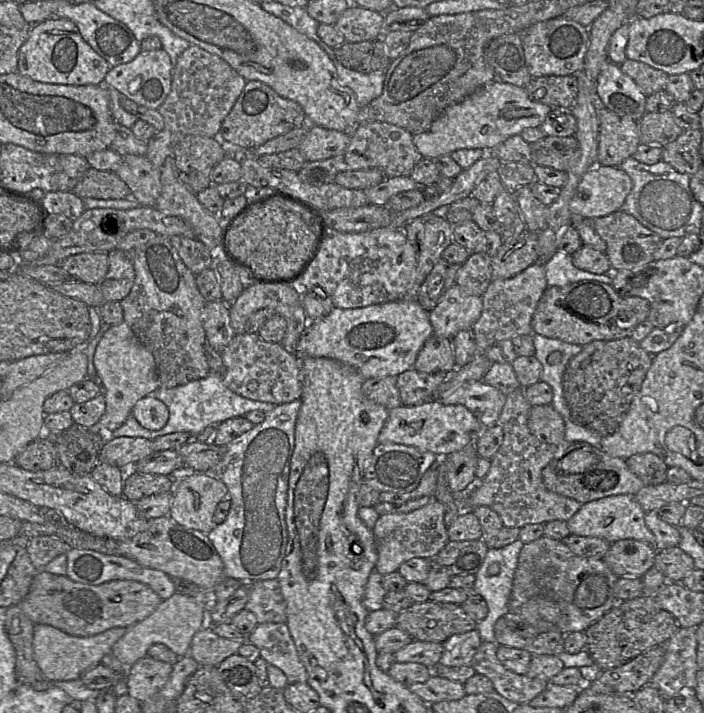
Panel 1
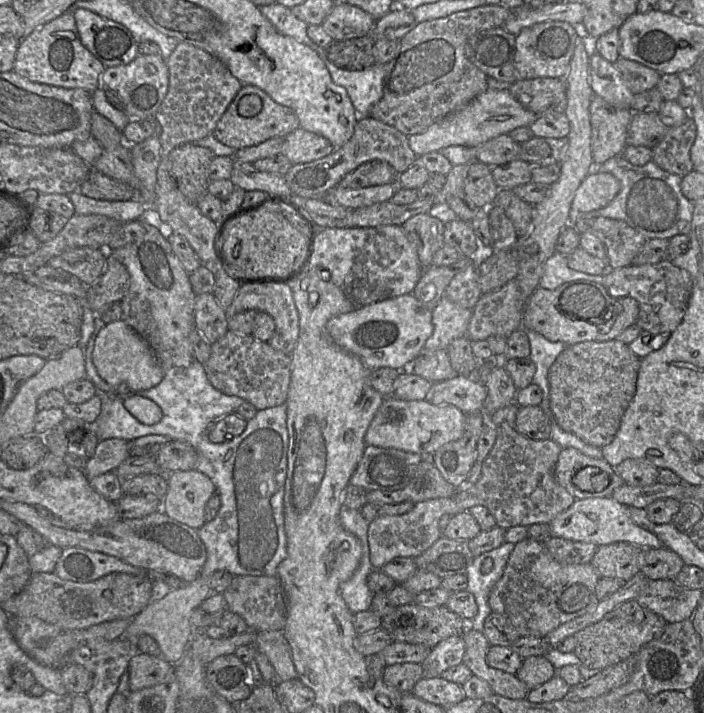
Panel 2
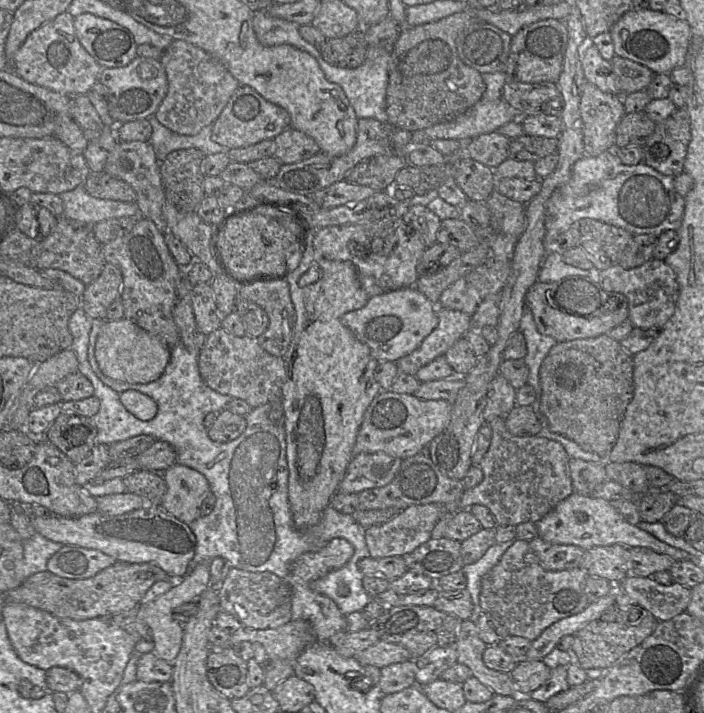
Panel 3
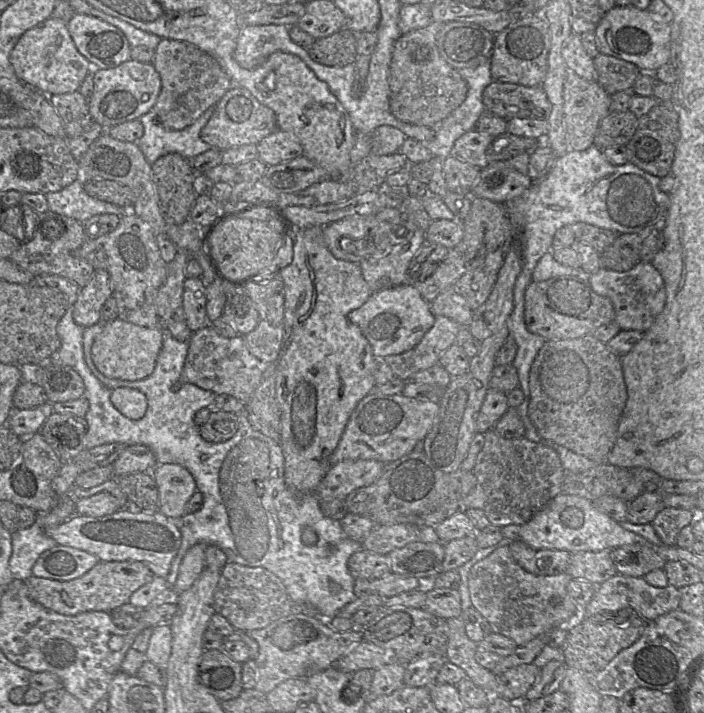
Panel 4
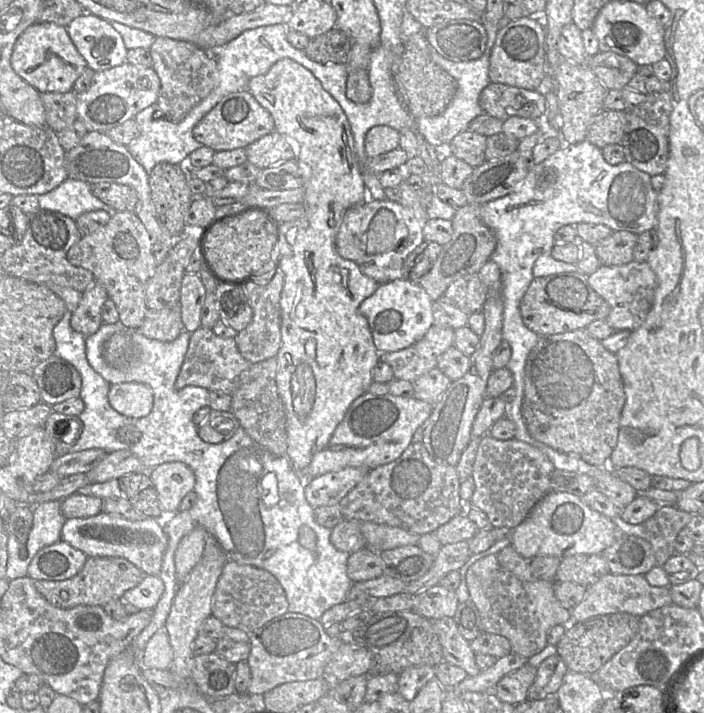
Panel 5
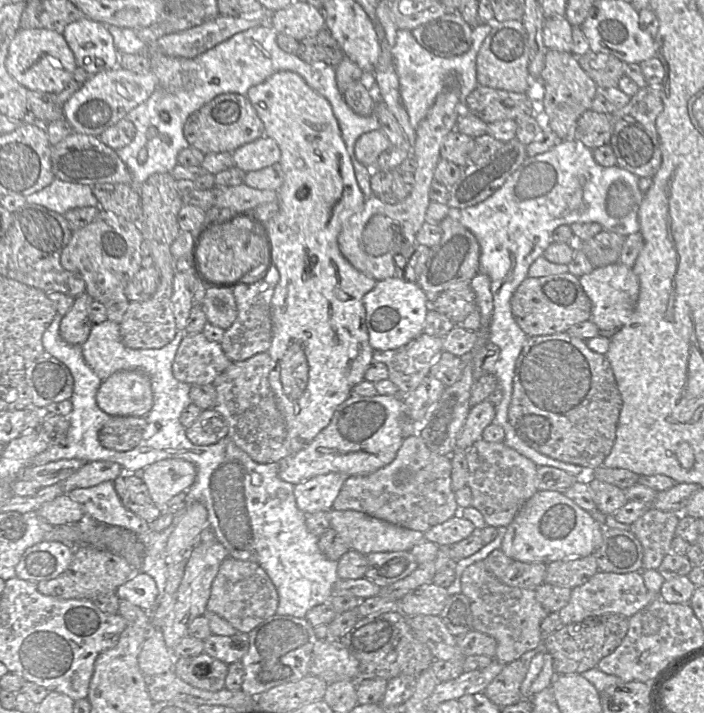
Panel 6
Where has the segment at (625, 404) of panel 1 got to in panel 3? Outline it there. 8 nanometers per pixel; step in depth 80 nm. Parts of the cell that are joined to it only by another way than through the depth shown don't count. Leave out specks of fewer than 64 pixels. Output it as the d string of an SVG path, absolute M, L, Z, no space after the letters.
M607 335L558 342L539 369L540 411L548 428L607 460L634 395L633 356Z

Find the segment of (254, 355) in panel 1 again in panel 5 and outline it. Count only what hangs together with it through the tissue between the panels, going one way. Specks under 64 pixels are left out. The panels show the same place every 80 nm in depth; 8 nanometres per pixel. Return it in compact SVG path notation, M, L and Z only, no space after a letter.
M199 327L190 333L188 348L174 387L182 389L185 386L195 386L232 395L238 387L241 373L250 365L240 354L234 338L221 338L212 329Z

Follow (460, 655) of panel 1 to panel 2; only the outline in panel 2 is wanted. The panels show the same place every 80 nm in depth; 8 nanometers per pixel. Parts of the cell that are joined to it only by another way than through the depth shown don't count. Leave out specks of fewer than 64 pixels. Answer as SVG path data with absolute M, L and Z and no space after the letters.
M462 636L449 637L434 646L421 663L424 678L440 677L445 670L462 663L465 642Z

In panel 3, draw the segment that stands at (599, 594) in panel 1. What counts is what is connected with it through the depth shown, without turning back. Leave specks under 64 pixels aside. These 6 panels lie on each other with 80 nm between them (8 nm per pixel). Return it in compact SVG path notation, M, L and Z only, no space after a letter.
M516 539L499 562L483 576L479 604L482 611L505 627L510 636L533 641L555 622L580 613L590 604L585 593L587 578L588 574L580 567L545 570L528 541Z

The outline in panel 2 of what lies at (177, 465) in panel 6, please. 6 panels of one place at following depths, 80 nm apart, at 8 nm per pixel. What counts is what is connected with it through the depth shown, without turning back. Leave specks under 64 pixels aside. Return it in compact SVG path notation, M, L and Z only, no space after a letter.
M195 469L163 474L166 474L168 489L162 499L162 511L198 530L206 522L204 510L210 497L216 494L215 485L207 475Z

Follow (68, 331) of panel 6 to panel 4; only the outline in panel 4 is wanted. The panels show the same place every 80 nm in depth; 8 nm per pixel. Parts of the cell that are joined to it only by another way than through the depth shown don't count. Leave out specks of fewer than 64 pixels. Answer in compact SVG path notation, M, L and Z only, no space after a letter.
M96 269L88 284L80 289L73 304L75 323L83 328L98 323L102 306L109 297L112 297L109 274L104 269Z

